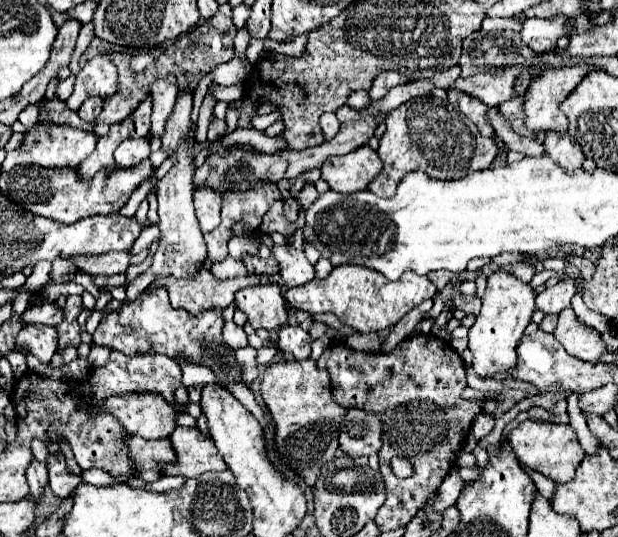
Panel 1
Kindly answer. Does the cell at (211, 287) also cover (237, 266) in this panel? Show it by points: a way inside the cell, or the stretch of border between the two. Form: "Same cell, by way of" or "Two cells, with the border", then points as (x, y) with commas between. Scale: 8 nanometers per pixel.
Two cells, with the border (211, 262), (210, 273), (212, 273), (212, 275), (214, 275), (216, 279), (233, 279), (243, 277), (249, 274)

